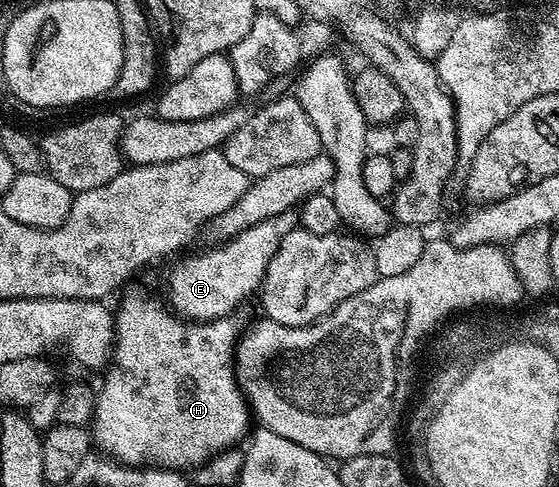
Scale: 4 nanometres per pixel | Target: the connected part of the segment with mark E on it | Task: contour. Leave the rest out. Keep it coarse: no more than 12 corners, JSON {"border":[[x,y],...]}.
{"border":[[277,213],[176,262],[169,308],[187,321],[231,316],[261,290],[299,228]]}

